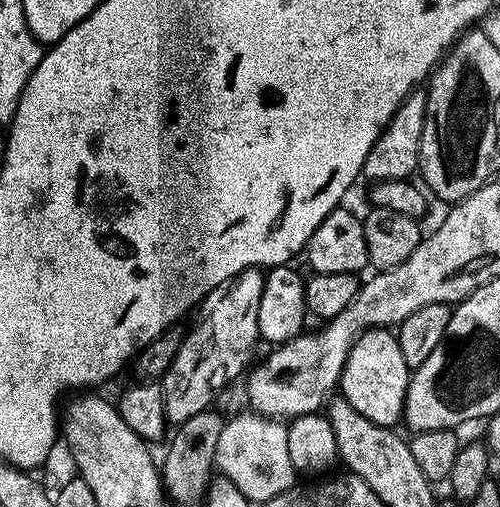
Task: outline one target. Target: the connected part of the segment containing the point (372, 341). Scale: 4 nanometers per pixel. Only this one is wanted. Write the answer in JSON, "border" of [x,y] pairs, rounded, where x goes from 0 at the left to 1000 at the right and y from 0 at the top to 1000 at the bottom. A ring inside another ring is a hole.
{"border":[[[744,645],[706,675],[682,738],[678,771],[712,811],[734,822],[734,830],[792,844],[810,815],[820,738],[822,728],[814,712],[806,712],[806,688],[798,688],[792,659],[766,645]]]}

